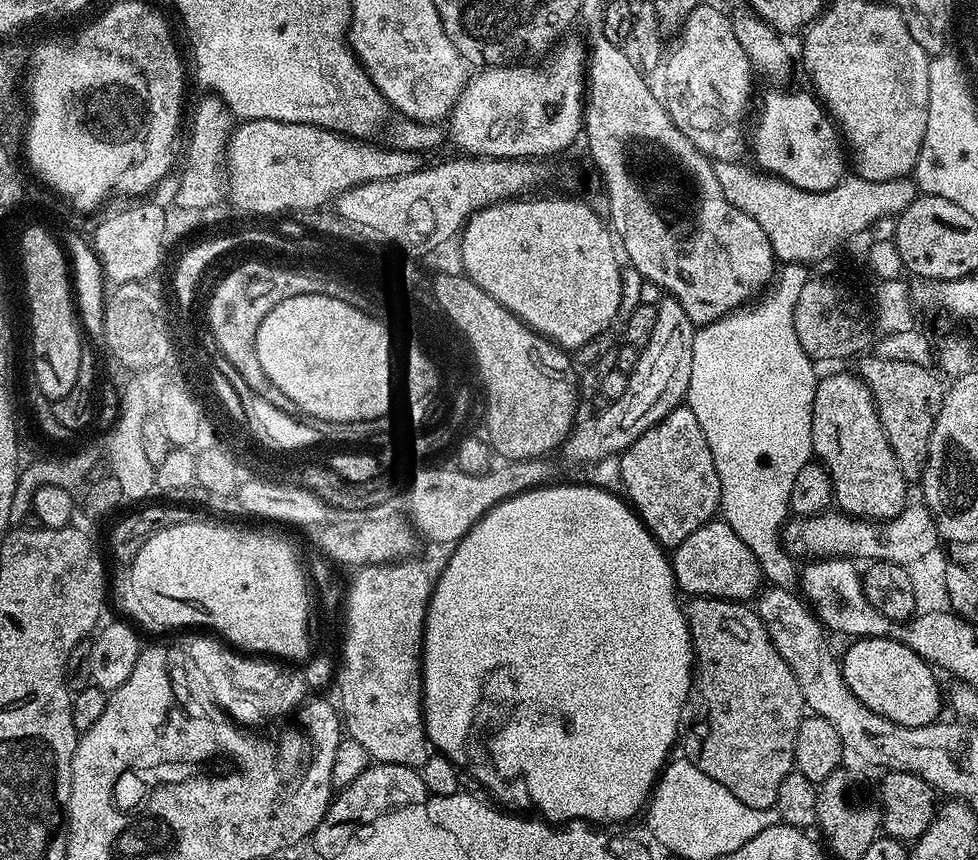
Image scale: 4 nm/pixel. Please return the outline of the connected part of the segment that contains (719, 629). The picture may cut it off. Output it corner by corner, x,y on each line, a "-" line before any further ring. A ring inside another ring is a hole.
697,596
687,601
684,616
692,631
692,651
698,692
704,695
704,708
708,711
708,733
700,744
700,769
714,782
722,782
738,802
755,808
774,808
778,798
778,786
782,778
794,770
796,735
805,718
806,705
798,678
788,663
778,654
766,626
760,616
747,603
738,600
719,600
713,596

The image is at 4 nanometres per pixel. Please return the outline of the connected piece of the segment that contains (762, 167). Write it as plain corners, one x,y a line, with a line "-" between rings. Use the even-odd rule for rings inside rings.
768,92
761,98
760,117
756,120
756,129
750,132
750,156
752,152
759,171
802,190
825,192
845,179
846,152
831,115
820,100
808,92

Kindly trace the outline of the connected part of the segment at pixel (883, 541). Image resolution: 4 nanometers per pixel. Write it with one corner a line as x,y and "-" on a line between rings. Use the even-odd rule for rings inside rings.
920,502
909,503
889,520
862,520
839,510
829,510
820,516
792,518
785,523
782,533
782,547
793,558
851,558
856,562
868,560
905,566
936,550
941,540
930,510

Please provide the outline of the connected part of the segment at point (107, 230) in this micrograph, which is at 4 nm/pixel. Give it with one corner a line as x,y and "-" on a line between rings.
148,202
137,203
131,212
114,217
113,220
103,220
94,228
96,237
91,237
90,243
100,260
100,271
113,285
130,282
137,276
152,271
157,256
163,253
160,244
166,240
169,217
164,217
164,212
158,205
144,203

